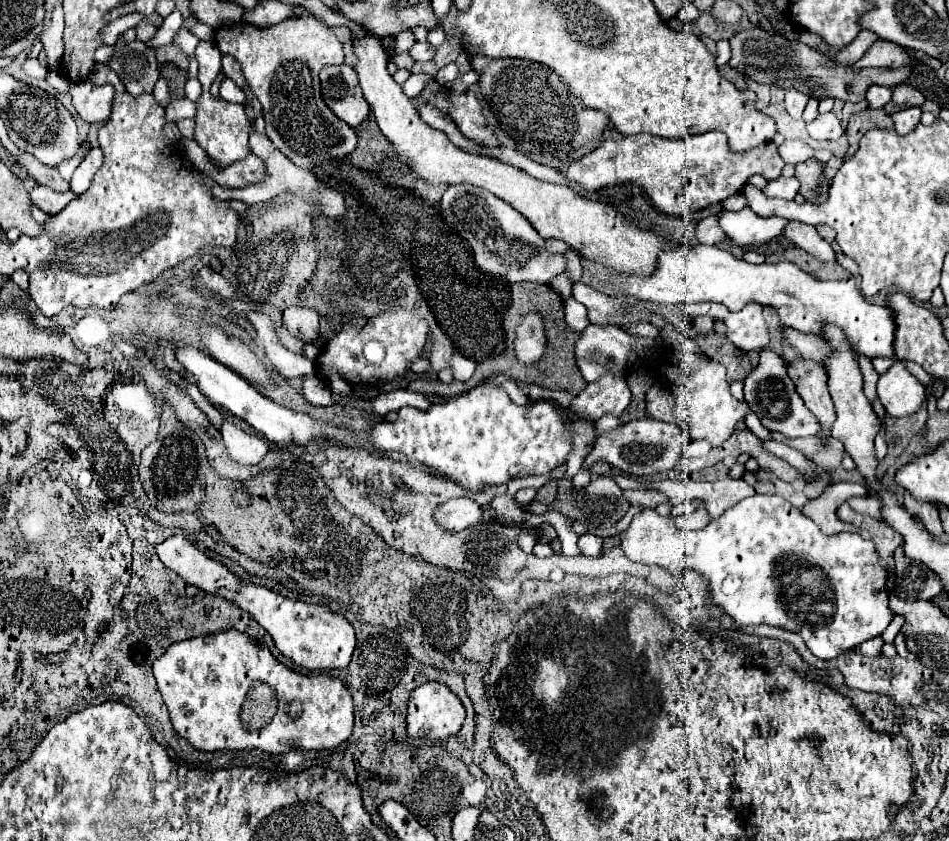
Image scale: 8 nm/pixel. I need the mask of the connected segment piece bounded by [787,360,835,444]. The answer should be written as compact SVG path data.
M807 360L791 364L787 372L795 384L797 394L817 418L817 424L821 428L819 438L825 444L825 440L831 436L831 426L835 422L835 408L827 390L827 372L821 366L815 366L815 362Z

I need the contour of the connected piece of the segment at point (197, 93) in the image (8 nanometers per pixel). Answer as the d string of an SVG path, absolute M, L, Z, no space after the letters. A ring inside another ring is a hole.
M189 78L187 82L185 82L185 96L191 100L191 102L199 102L199 98L201 98L201 82L197 80L197 78Z

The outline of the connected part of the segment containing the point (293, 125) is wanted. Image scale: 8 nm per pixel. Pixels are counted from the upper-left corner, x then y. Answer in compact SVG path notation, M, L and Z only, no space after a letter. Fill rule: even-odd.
M313 14L291 16L269 28L233 22L215 30L215 44L221 54L229 54L239 62L249 86L263 106L269 140L295 166L313 170L319 164L339 160L355 150L355 130L331 114L319 92L321 68L345 60L343 44L337 40L331 26Z

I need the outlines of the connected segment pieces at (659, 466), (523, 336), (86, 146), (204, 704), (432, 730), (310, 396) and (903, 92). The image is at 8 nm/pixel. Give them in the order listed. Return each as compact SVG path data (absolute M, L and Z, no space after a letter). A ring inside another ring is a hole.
M641 418L641 420L633 420L627 422L615 430L603 432L593 450L585 458L583 467L590 469L597 460L607 462L611 466L621 468L623 472L631 474L631 476L653 476L653 474L663 474L673 470L679 460L685 456L685 448L687 448L687 436L679 430L679 426L675 424L667 424L667 422L659 422L653 418Z
M527 314L521 318L517 326L517 340L515 340L515 356L525 362L537 362L545 352L545 334L543 324L537 314Z
M86 138L83 142L83 146L81 149L81 152L78 152L77 155L69 160L63 160L59 166L57 166L57 169L60 173L60 175L66 180L71 180L71 173L74 172L76 165L79 165L83 158L86 156L87 151L90 149L91 145L89 142L89 139Z
M225 630L211 636L199 636L171 644L161 658L153 662L153 674L163 702L169 710L171 724L175 732L185 738L195 750L215 752L215 750L263 750L269 754L285 754L289 750L333 750L345 742L353 732L353 700L349 690L341 680L327 674L305 676L285 668L271 652L249 642L249 636L239 630ZM255 684L267 684L277 694L277 714L261 730L249 732L241 722L241 704L245 702L249 690Z
M437 682L421 684L413 690L409 698L409 710L407 710L407 734L409 738L429 738L429 740L447 740L455 736L465 720L465 710L459 698L447 690L447 686Z
M315 376L303 378L301 390L303 390L303 398L311 404L317 404L317 406L329 406L331 404L331 388L323 386Z
M901 84L901 86L895 86L895 88L893 88L893 98L891 98L891 102L893 102L893 106L887 104L887 106L883 108L885 114L889 114L889 112L893 112L893 110L897 110L897 108L921 106L921 104L925 102L925 98L923 98L923 94L921 94L919 90L913 90L911 86Z

